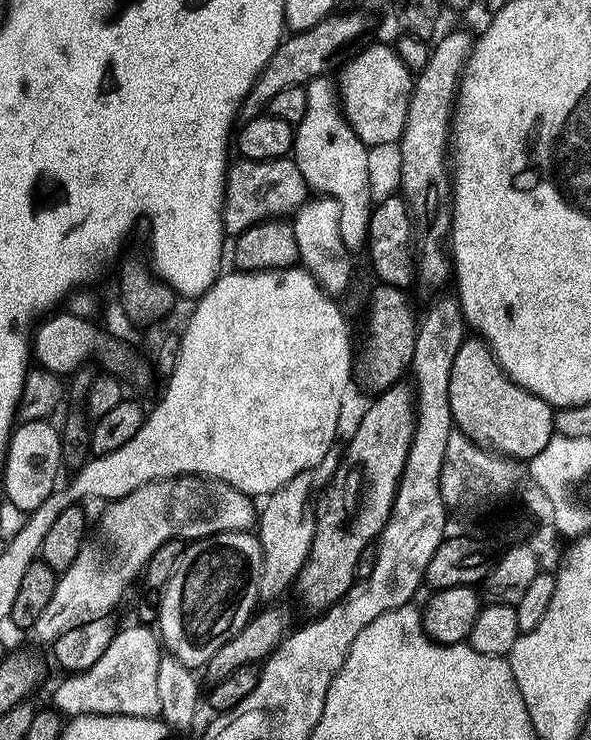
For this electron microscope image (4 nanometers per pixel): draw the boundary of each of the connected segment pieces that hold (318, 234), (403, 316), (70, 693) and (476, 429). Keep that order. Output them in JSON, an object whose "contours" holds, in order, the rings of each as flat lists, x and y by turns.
{"contours":[[[317,195,305,200,290,220,294,238,298,242,299,263,304,271,316,279,321,290,333,298,340,298,347,290,348,283,352,280,354,258,346,242,342,242,342,234,338,230,339,217,338,202,334,202,328,196]],[[377,283,368,296,368,333,364,336,364,349,358,352,358,380,372,394,379,394,390,386,401,383,412,367,418,312,408,301,409,293,403,288]],[[139,622,133,623,133,628,121,627,114,639,110,642,110,646,106,646,106,654,102,654,102,658,98,658,98,662,94,662,94,666,90,666,90,670,85,672,77,672,75,674,65,675,64,681,56,688,56,693,53,694,52,700,56,703,56,708,60,712,65,712,65,717,73,716,146,716,156,718,160,715,160,707,158,706,158,662,162,655,162,641,151,627,145,626]],[[466,338,462,346,458,346,458,354,454,354,454,367,450,370,450,410,453,425,469,437,474,443,491,452,509,457,513,461,529,462,546,447,554,435,552,405,534,393,528,392,510,379,496,361,488,345,479,338]]]}

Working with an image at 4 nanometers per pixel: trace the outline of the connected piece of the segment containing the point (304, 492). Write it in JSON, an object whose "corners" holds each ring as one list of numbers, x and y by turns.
{"corners":[[335,451,328,452,322,462,302,470,290,482,283,484,277,492,263,501,258,512,258,539,262,546,262,570,258,578,258,597,264,602,276,602,284,591,296,583,296,576,310,552,316,533,314,497,332,481,340,457]]}

